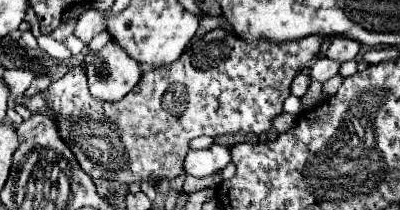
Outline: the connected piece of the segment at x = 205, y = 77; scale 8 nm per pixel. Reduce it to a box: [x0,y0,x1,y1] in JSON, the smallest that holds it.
[18,29,324,185]

